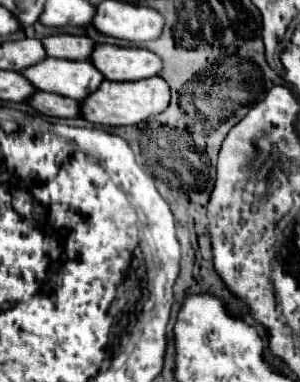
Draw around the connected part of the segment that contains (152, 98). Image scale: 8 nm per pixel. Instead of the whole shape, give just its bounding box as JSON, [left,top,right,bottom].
[82,76,170,126]

